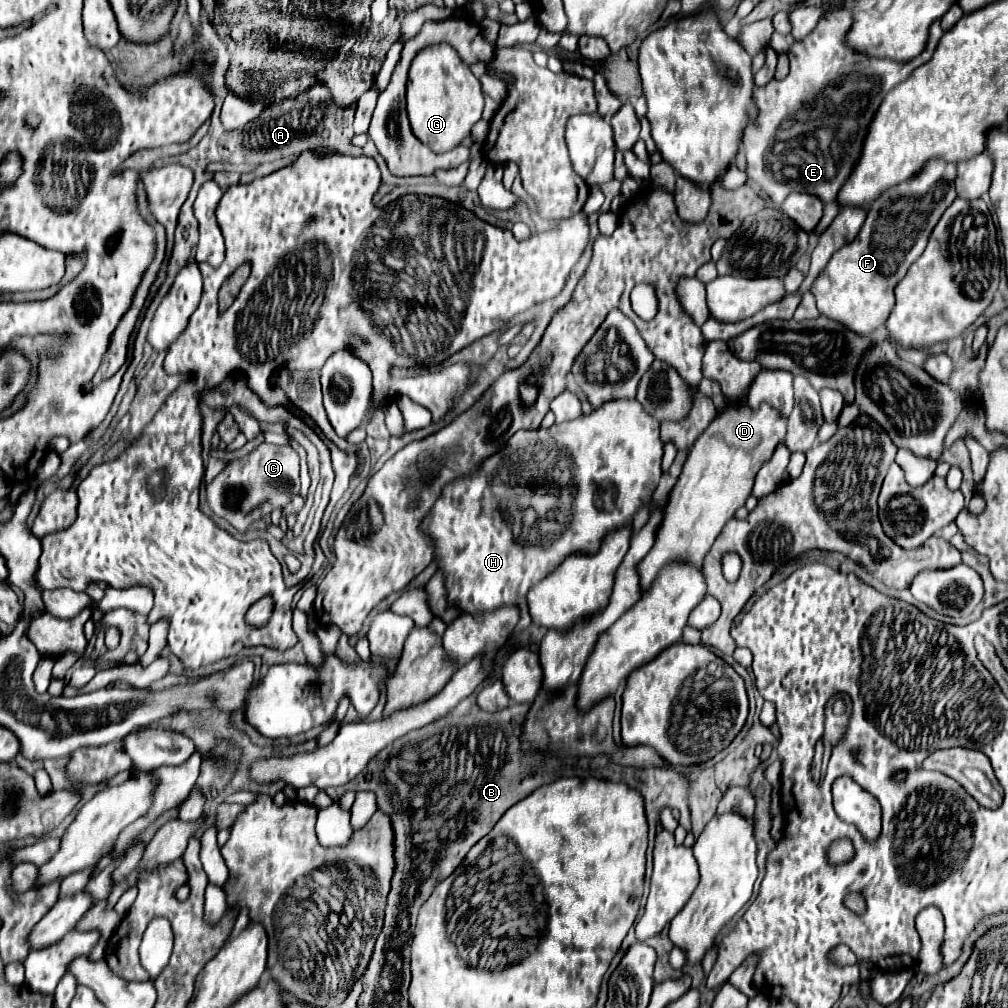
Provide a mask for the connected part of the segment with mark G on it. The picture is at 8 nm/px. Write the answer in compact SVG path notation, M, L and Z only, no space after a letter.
M431 45L415 55L407 75L407 113L413 135L435 153L447 153L457 147L481 119L481 83L451 45Z

